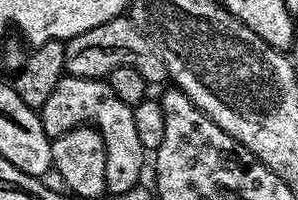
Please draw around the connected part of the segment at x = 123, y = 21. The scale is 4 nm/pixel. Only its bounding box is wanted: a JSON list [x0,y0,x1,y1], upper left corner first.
[65,16,169,84]

